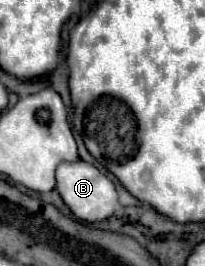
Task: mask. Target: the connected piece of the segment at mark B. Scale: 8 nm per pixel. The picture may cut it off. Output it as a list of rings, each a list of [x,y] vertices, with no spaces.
[[[84,160],[78,162],[62,162],[56,170],[56,190],[60,192],[66,206],[72,214],[82,222],[102,222],[114,214],[118,206],[118,192],[108,176],[104,176],[94,164]]]

